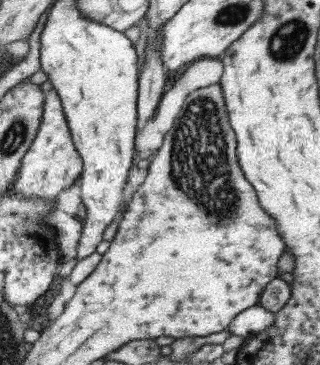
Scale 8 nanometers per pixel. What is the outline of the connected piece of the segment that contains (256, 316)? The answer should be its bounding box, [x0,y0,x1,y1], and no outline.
[228,305,275,339]

